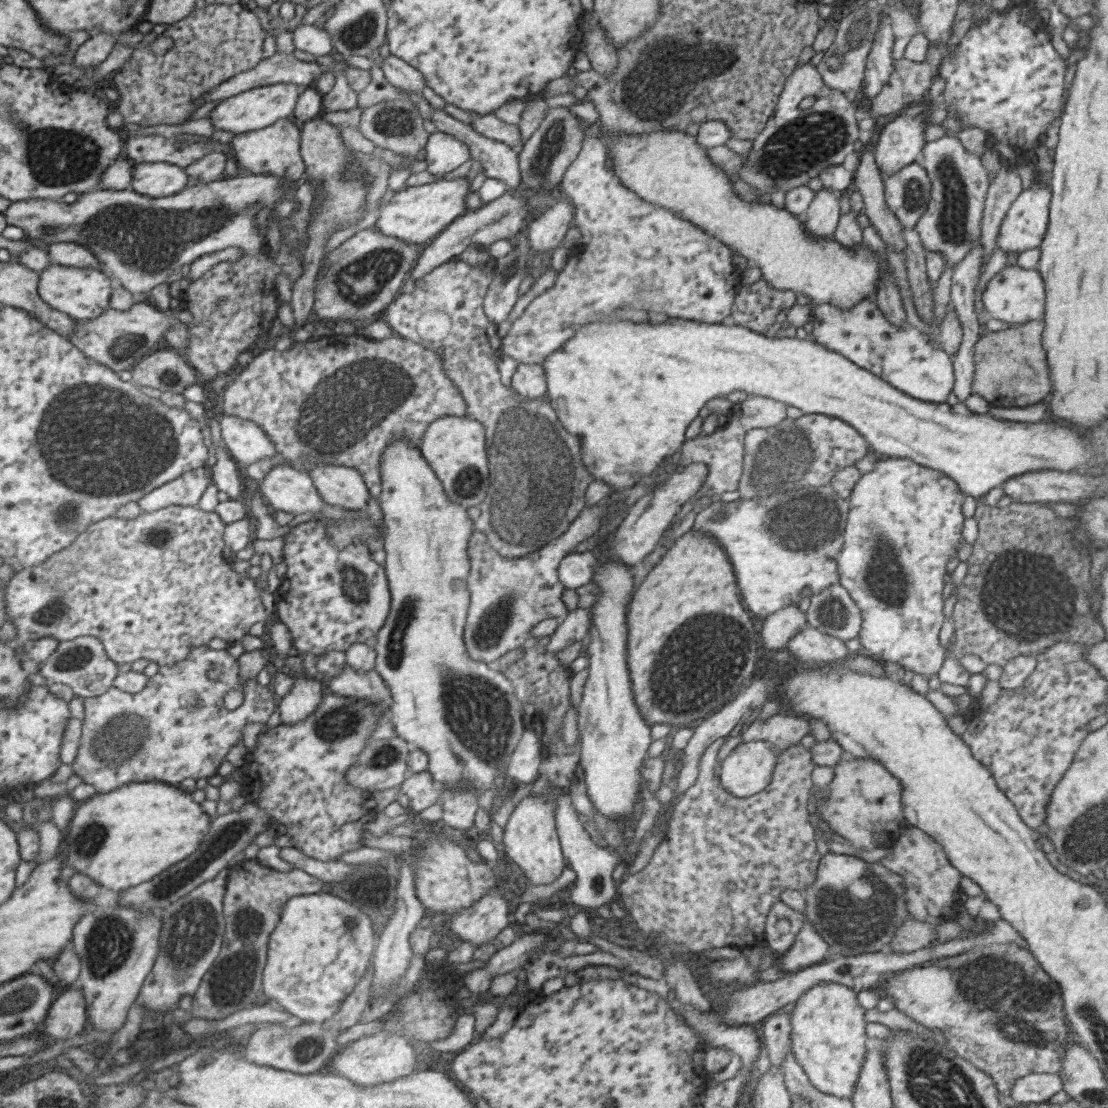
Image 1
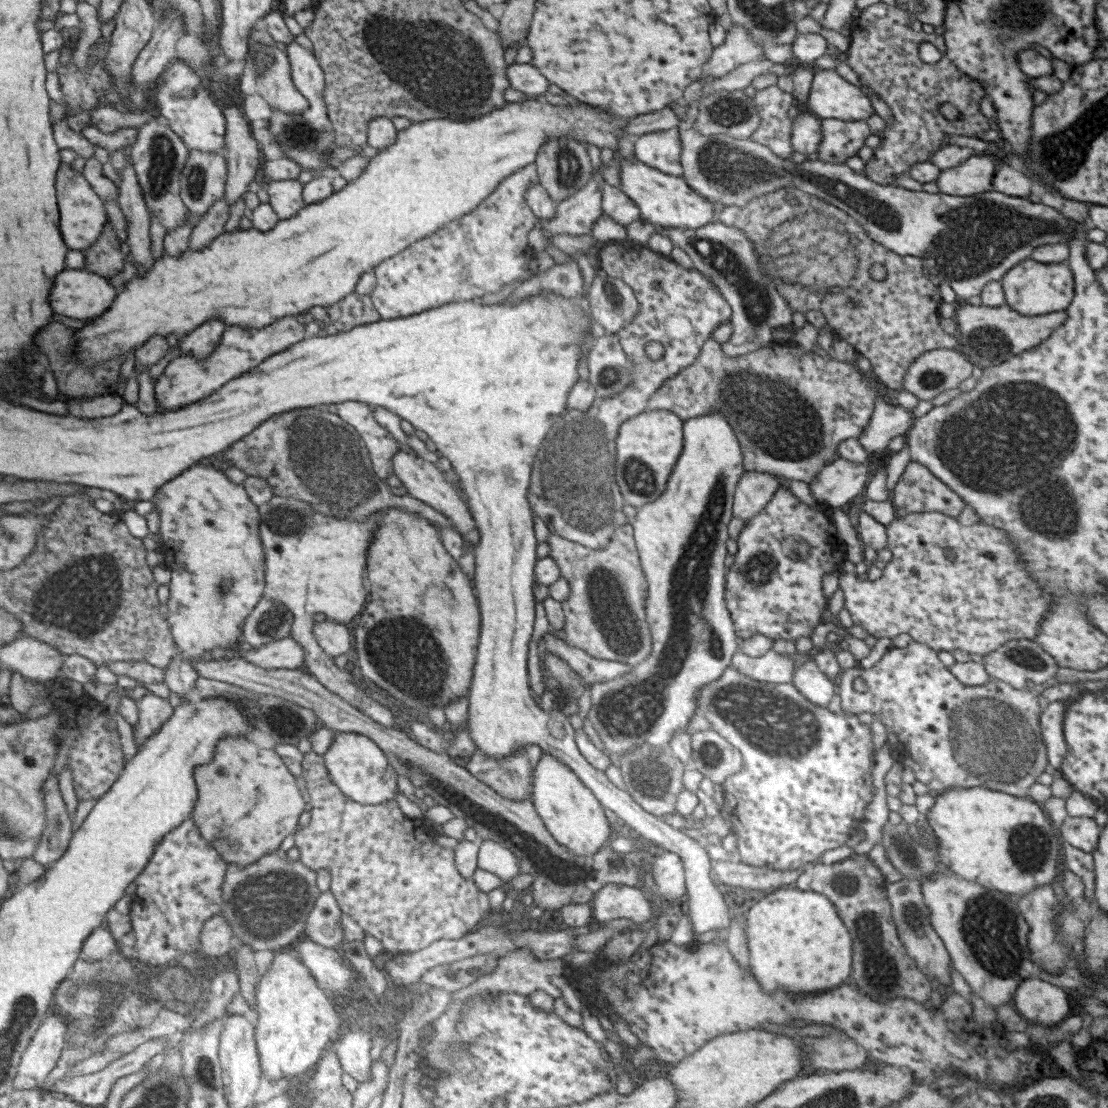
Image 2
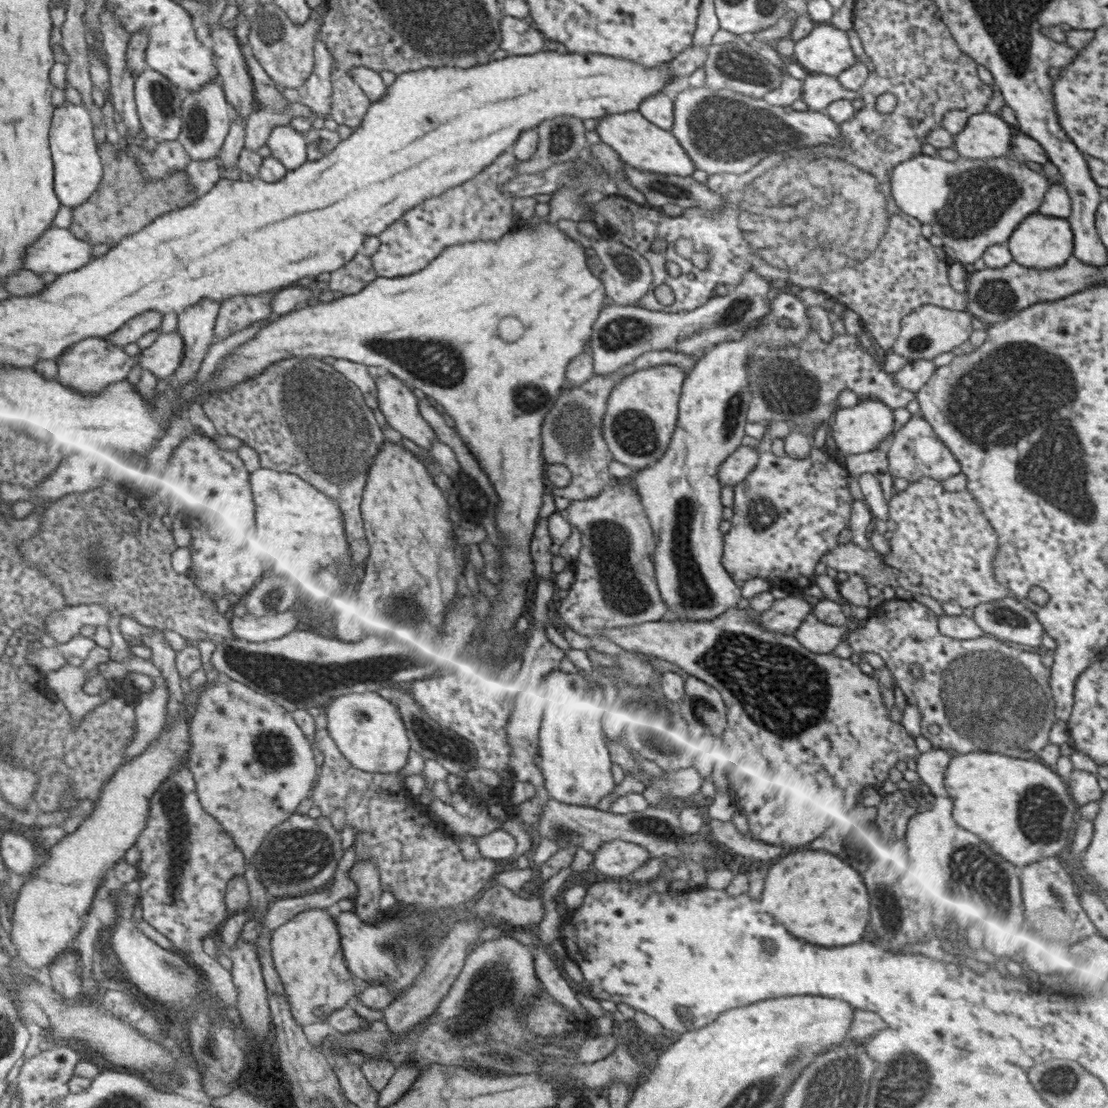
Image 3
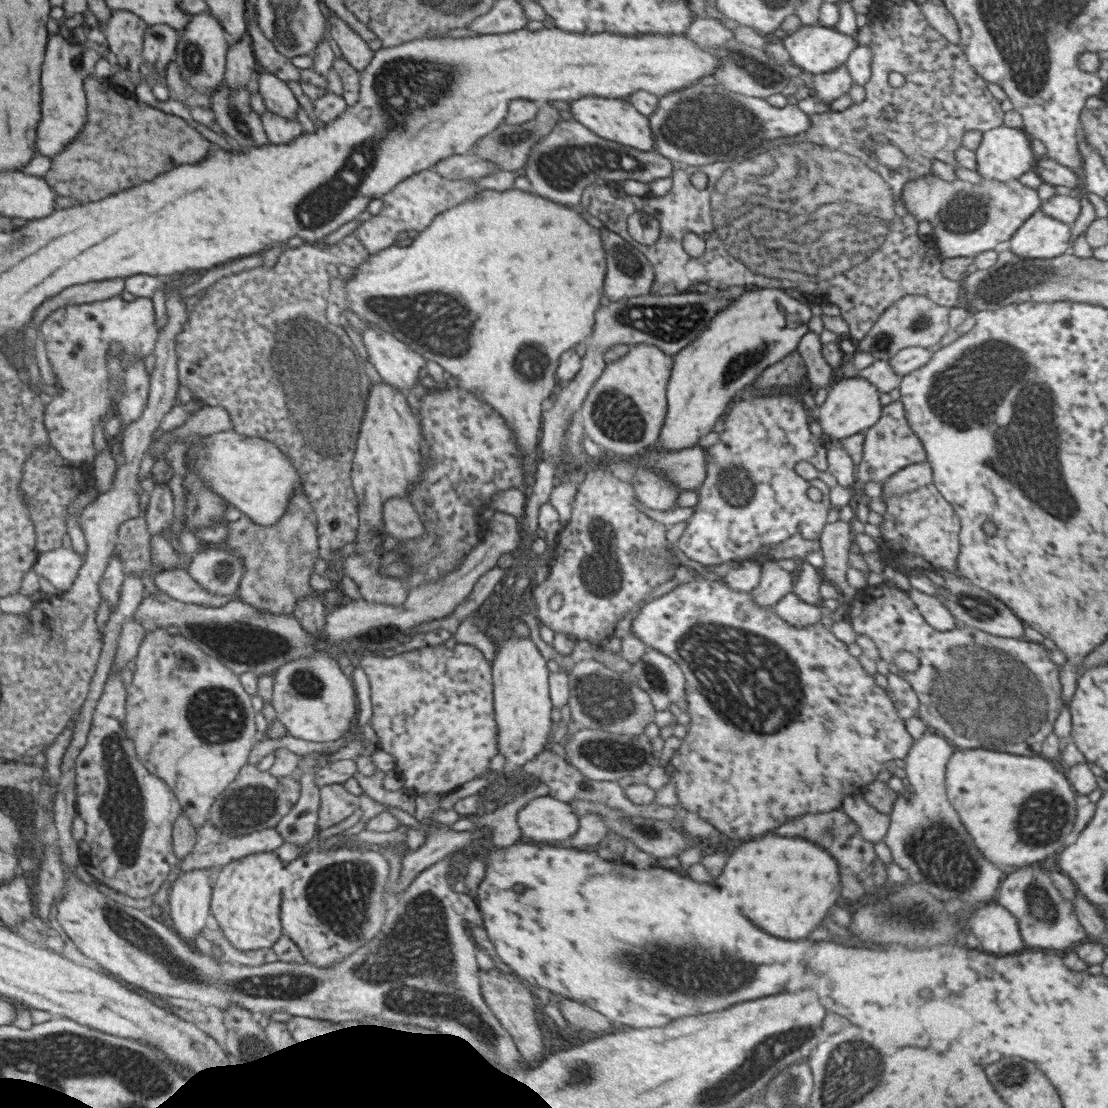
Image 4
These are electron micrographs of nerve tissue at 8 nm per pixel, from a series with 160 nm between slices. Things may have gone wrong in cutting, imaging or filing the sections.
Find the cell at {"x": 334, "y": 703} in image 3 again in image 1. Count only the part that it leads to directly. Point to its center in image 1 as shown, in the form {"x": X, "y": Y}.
{"x": 745, "y": 770}

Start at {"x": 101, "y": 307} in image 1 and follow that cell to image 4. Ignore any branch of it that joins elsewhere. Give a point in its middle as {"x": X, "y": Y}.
{"x": 1039, "y": 239}

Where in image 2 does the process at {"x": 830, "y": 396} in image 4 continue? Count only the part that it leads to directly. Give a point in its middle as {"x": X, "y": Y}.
{"x": 841, "y": 481}

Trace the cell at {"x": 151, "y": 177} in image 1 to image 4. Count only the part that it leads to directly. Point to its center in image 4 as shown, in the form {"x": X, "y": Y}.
{"x": 1003, "y": 156}

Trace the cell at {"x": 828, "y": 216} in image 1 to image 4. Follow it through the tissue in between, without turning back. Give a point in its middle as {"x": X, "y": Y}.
{"x": 281, "y": 101}

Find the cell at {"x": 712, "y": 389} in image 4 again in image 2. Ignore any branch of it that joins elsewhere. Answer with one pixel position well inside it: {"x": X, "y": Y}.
{"x": 680, "y": 538}

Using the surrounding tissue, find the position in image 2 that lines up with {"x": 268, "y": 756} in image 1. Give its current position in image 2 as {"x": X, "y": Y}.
{"x": 839, "y": 756}

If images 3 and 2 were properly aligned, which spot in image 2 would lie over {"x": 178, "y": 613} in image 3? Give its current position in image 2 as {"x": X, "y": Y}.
{"x": 168, "y": 648}

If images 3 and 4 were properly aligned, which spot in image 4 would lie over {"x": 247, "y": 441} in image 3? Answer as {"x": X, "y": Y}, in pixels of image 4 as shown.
{"x": 233, "y": 398}

